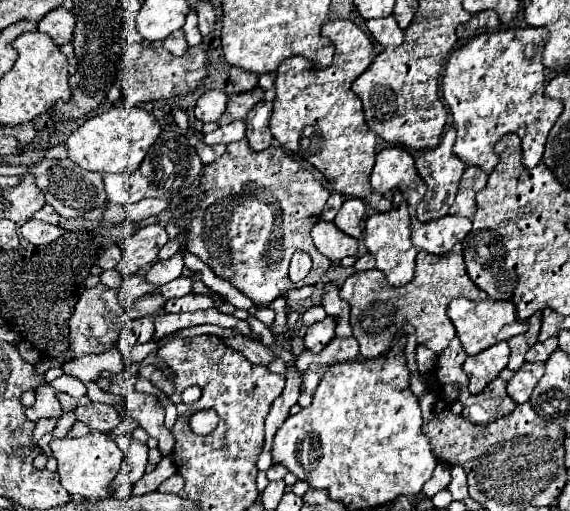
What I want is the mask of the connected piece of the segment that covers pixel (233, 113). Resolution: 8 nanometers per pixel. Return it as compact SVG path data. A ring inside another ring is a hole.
M253 88L253 90L249 90L249 92L231 96L225 114L219 118L219 124L229 124L229 122L233 122L233 120L245 120L247 112L249 112L257 102L261 102L263 96L265 96L265 92L263 92L261 88Z

